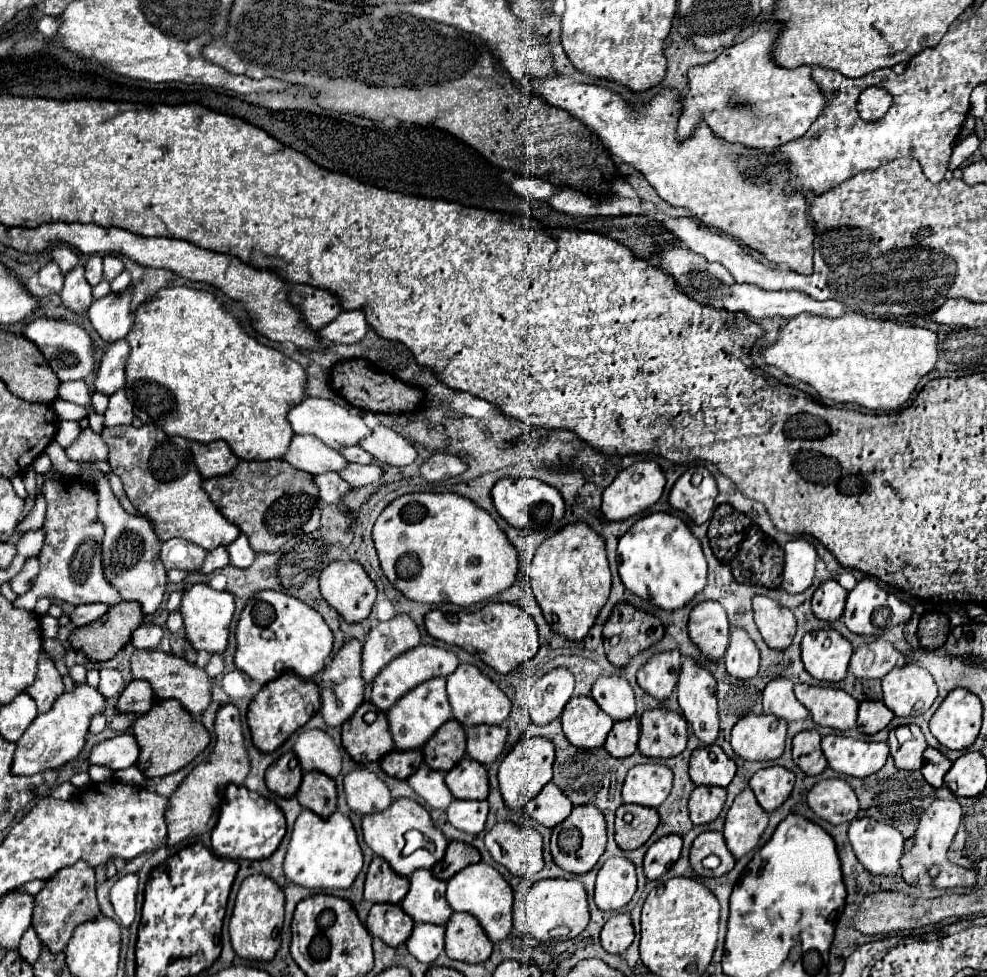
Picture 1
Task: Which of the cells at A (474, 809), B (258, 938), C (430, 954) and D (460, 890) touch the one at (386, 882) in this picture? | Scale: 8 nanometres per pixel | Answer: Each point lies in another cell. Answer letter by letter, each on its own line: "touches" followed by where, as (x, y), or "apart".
A: apart
B: apart
C: apart
D: apart

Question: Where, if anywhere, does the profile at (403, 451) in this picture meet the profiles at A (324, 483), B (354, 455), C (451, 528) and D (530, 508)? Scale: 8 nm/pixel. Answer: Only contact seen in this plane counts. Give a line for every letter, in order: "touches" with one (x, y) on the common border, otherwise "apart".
A: apart
B: touches (366, 451)
C: apart
D: apart

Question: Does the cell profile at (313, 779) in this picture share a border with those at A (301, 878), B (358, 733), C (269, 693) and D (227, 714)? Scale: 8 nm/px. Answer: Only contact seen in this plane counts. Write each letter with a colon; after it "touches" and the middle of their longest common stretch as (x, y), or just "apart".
A: touches (317, 814)
B: apart
C: apart
D: apart

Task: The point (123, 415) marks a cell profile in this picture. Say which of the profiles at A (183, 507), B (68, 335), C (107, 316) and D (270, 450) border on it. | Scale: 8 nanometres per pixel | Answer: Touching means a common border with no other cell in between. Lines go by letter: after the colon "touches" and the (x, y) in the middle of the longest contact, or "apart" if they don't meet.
A: touches (118, 425)
B: apart
C: apart
D: touches (129, 401)

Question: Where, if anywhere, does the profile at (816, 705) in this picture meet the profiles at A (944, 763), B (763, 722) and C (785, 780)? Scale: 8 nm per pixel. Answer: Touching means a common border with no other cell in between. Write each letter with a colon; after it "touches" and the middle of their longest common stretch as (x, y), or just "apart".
A: apart
B: apart
C: apart

